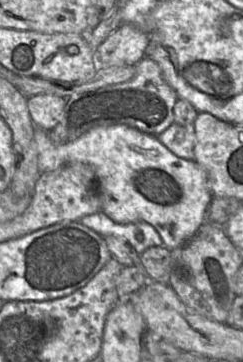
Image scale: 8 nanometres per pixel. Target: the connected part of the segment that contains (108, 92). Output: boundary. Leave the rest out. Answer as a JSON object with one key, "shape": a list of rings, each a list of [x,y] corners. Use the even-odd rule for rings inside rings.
{"shape":[[[146,56],[135,66],[136,74],[126,82],[65,98],[62,119],[49,131],[52,142],[57,145],[70,143],[92,128],[118,124],[128,125],[157,137],[174,123],[173,108],[179,97],[165,81],[160,66]]]}

